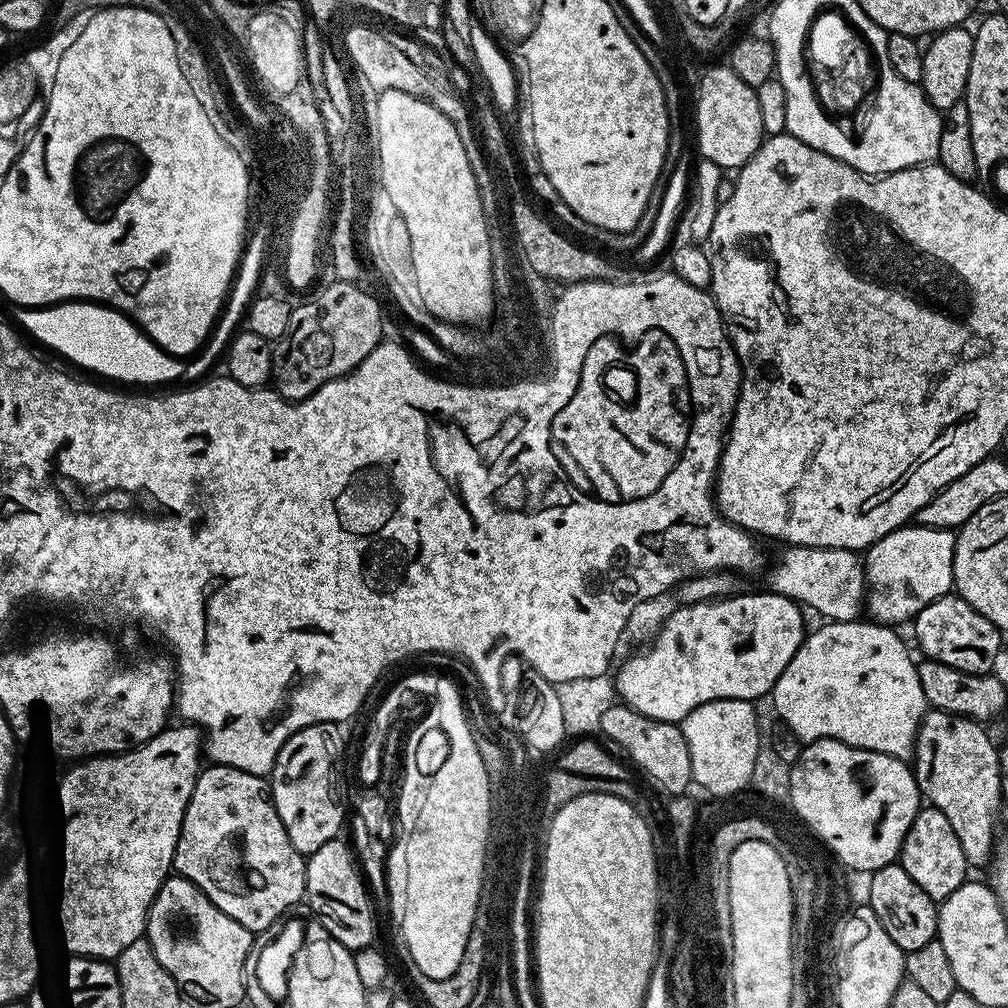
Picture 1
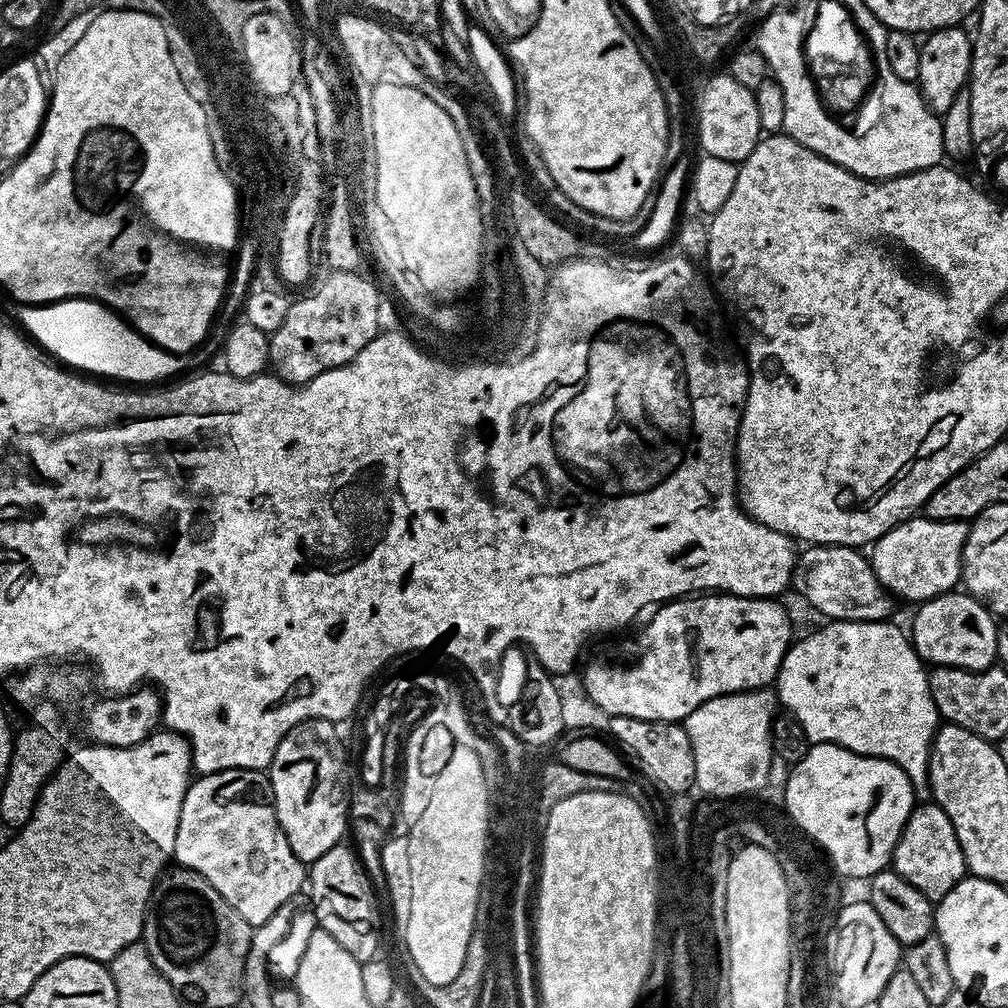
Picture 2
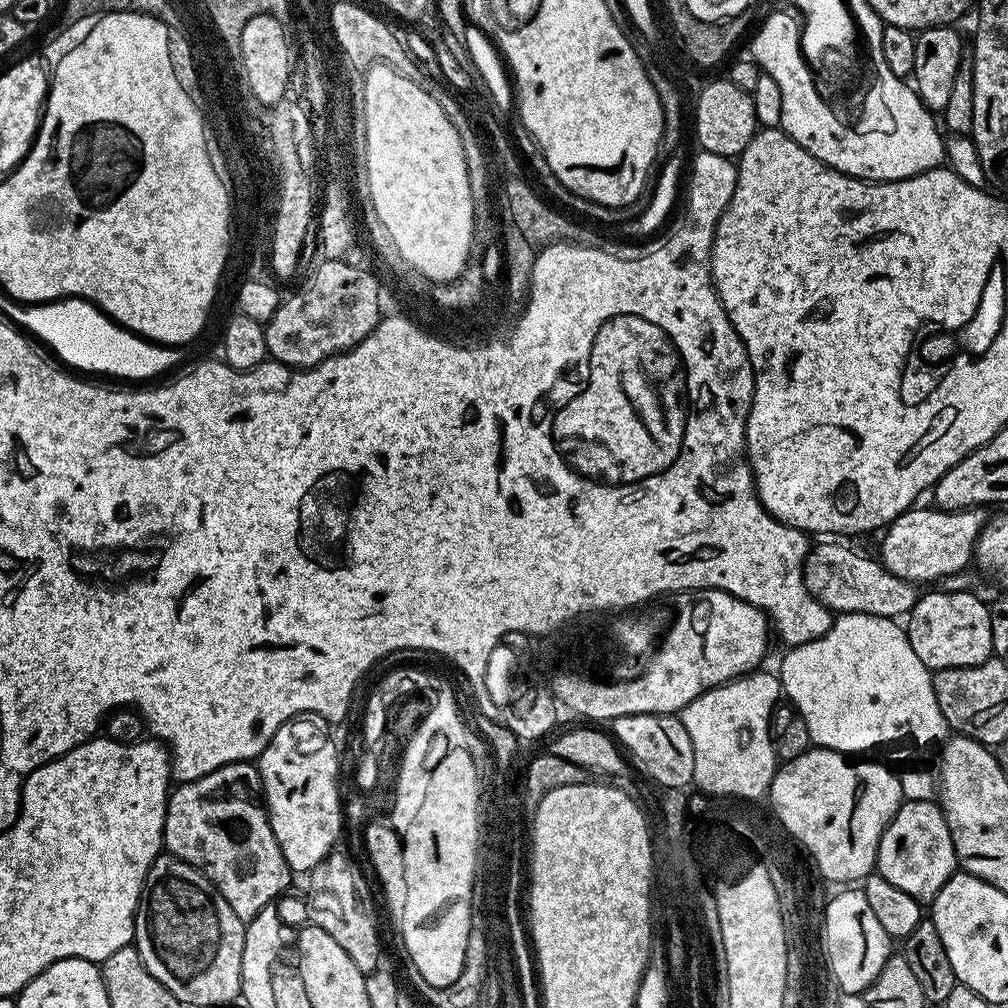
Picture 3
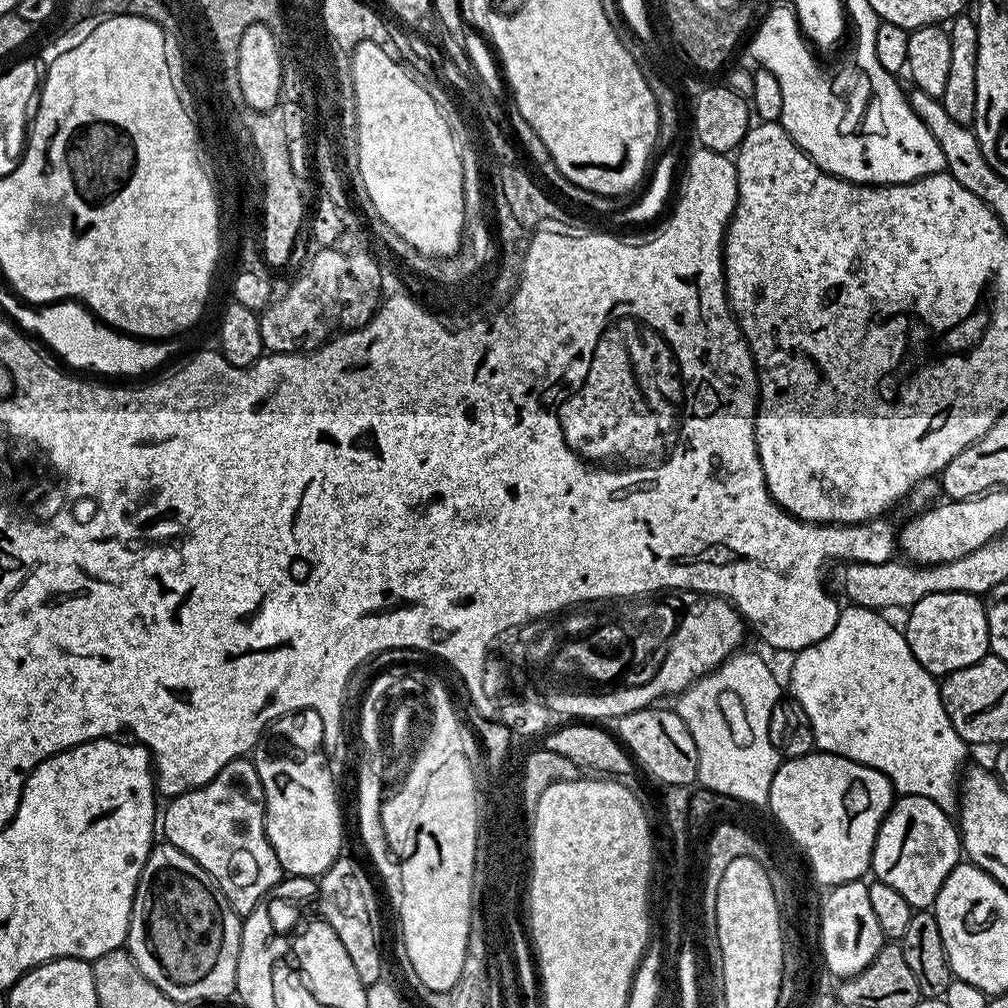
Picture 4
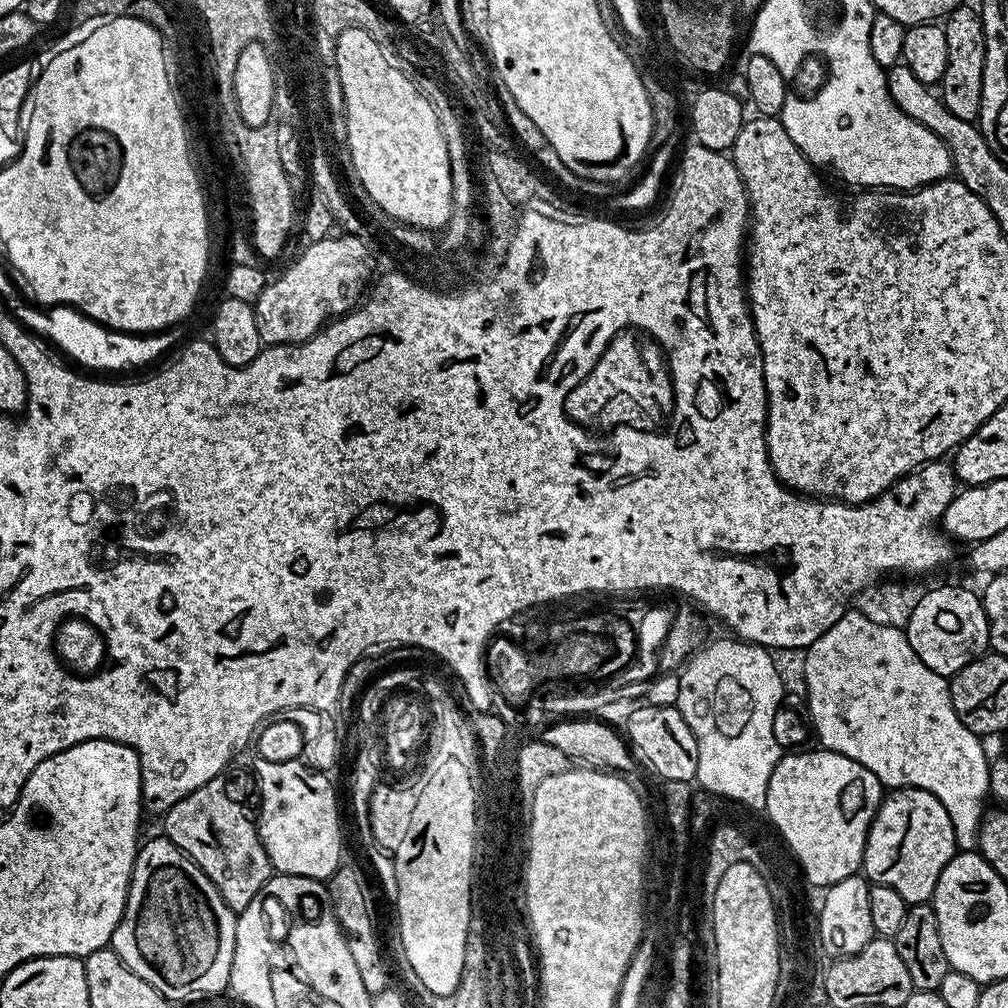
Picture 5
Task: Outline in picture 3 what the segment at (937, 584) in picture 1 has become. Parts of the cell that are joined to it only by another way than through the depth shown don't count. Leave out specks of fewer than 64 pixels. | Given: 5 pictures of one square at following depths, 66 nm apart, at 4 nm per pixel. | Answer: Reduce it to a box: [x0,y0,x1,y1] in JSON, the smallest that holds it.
[878,506,986,586]

